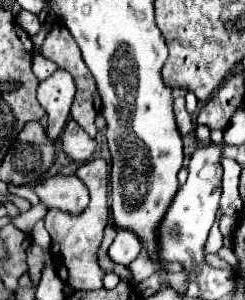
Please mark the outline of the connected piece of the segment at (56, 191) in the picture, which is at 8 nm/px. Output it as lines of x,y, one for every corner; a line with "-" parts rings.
54,175
34,187
40,201
68,213
82,213
88,205
88,189
76,175

